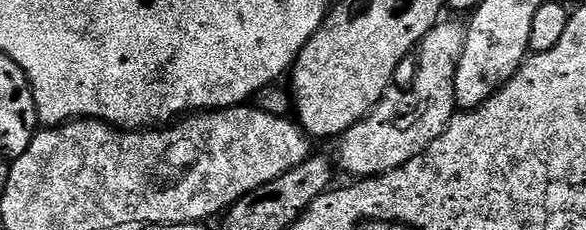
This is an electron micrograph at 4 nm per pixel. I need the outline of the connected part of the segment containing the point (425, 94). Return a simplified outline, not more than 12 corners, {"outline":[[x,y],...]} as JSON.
{"outline":[[441,21],[417,48],[411,88],[338,140],[351,177],[429,149],[457,113],[466,36]]}

